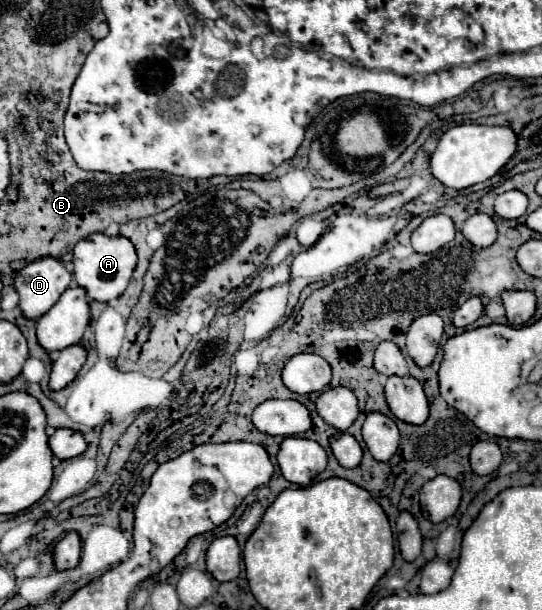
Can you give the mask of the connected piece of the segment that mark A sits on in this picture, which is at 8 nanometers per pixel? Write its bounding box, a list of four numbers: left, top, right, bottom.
[73,234,137,302]

